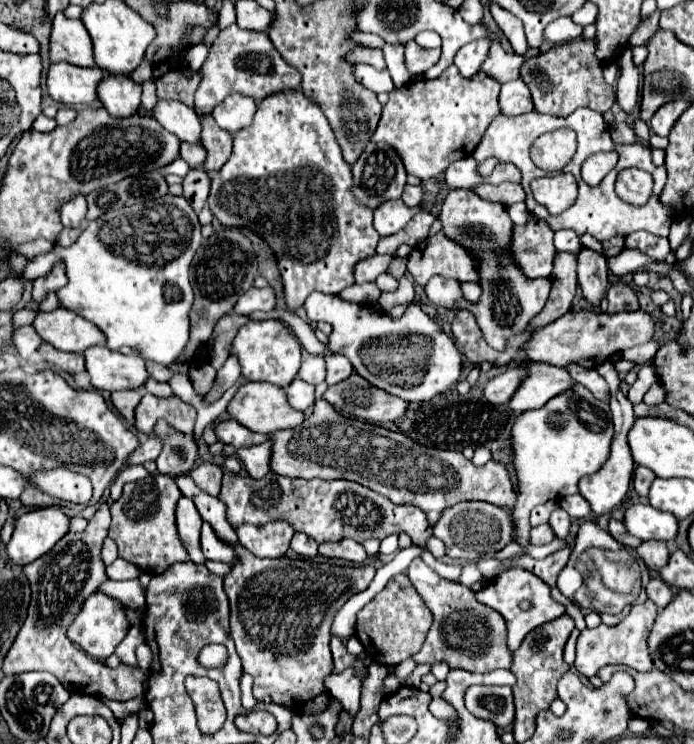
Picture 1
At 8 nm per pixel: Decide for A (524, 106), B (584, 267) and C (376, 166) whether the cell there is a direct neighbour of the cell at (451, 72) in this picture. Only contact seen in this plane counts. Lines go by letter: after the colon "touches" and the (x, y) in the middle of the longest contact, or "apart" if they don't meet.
A: touches (498, 101)
B: apart
C: touches (394, 150)

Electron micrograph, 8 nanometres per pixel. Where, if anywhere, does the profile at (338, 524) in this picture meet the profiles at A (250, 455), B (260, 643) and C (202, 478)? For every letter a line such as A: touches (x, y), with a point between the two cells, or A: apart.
A: touches (260, 478)
B: touches (225, 511)
C: touches (221, 483)

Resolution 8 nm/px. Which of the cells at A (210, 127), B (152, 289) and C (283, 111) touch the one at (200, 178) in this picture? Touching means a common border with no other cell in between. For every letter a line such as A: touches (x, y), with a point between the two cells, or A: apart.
A: touches (203, 170)
B: touches (189, 204)
C: touches (209, 190)

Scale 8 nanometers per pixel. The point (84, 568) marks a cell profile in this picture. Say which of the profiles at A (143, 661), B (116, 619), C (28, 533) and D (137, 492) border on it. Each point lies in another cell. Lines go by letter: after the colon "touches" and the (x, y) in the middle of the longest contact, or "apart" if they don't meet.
A: touches (142, 668)
B: touches (72, 622)
C: touches (38, 558)
D: touches (110, 521)

